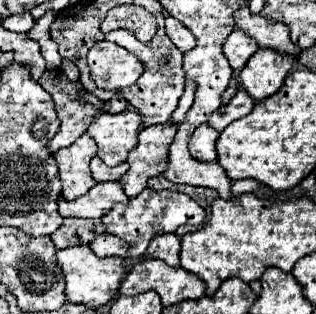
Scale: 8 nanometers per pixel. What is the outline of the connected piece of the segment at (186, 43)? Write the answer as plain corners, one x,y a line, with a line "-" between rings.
168,16
166,18
166,34
170,36
170,40
182,50
182,52
188,52
190,48
194,48
194,36
192,32
188,32
188,28
184,28
184,24
180,24
176,18

